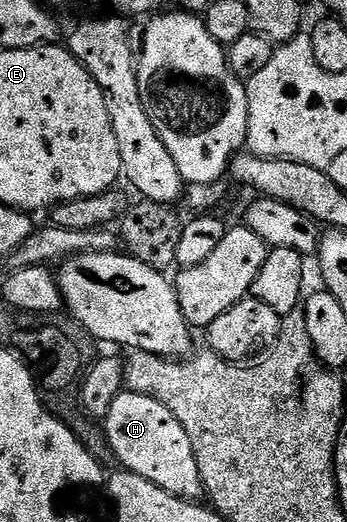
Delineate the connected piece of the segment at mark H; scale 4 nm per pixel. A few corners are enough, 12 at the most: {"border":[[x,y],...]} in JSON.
{"border":[[121,391],[102,425],[127,472],[196,503],[190,435],[170,407]]}

